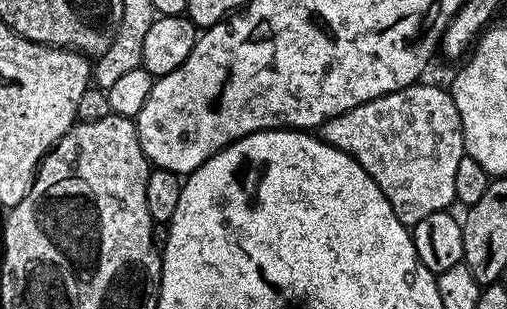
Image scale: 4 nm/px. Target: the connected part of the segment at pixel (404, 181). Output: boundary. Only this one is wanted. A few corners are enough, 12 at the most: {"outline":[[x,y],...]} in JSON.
{"outline":[[423,84],[361,103],[321,140],[408,227],[456,204],[457,103]]}

